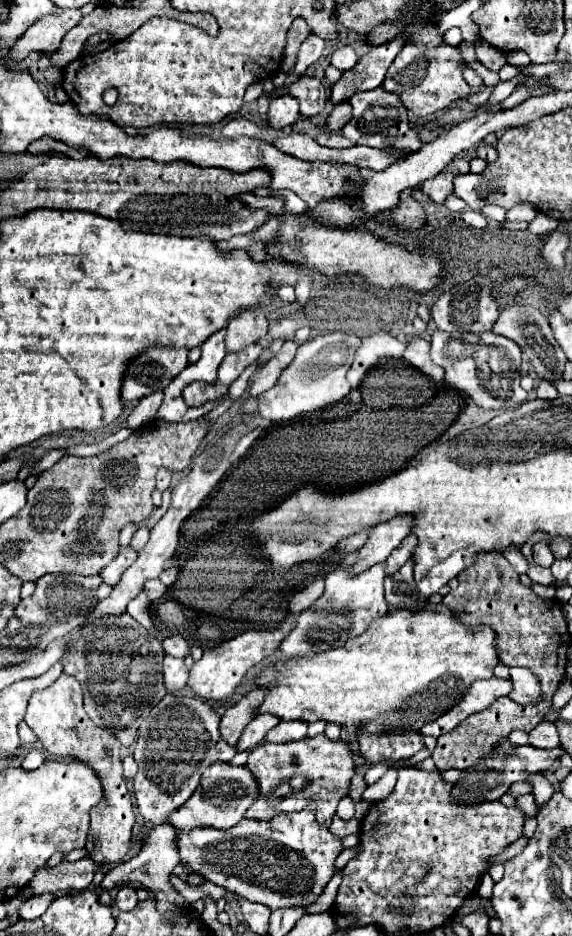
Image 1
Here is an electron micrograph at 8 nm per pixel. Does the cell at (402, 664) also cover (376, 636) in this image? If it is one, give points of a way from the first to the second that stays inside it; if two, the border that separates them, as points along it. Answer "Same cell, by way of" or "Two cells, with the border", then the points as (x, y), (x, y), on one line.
Same cell, by way of (384, 653)

